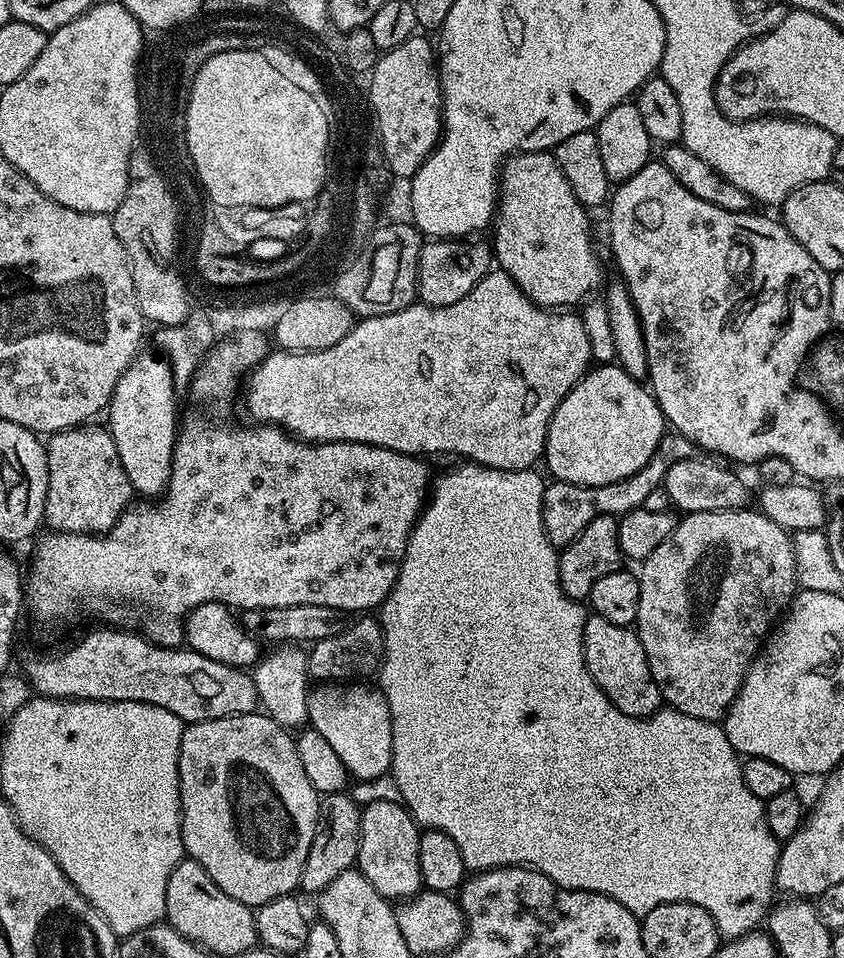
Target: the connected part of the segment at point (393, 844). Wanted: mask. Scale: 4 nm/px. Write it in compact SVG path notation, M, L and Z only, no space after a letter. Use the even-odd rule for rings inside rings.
M372 800L368 805L363 805L356 864L358 871L368 879L370 886L374 886L374 890L378 890L378 894L386 898L411 898L422 888L418 870L421 829L403 803L393 800Z

